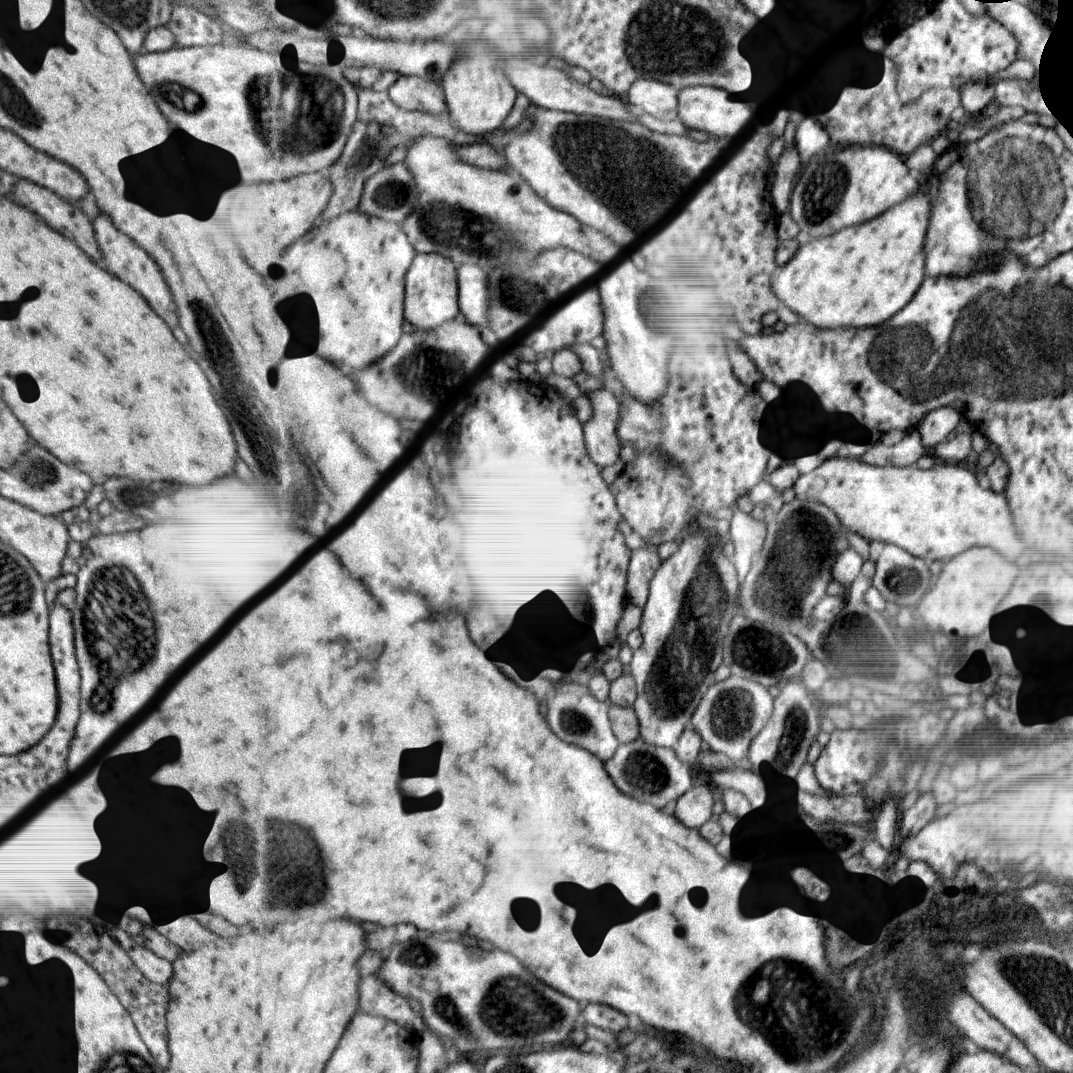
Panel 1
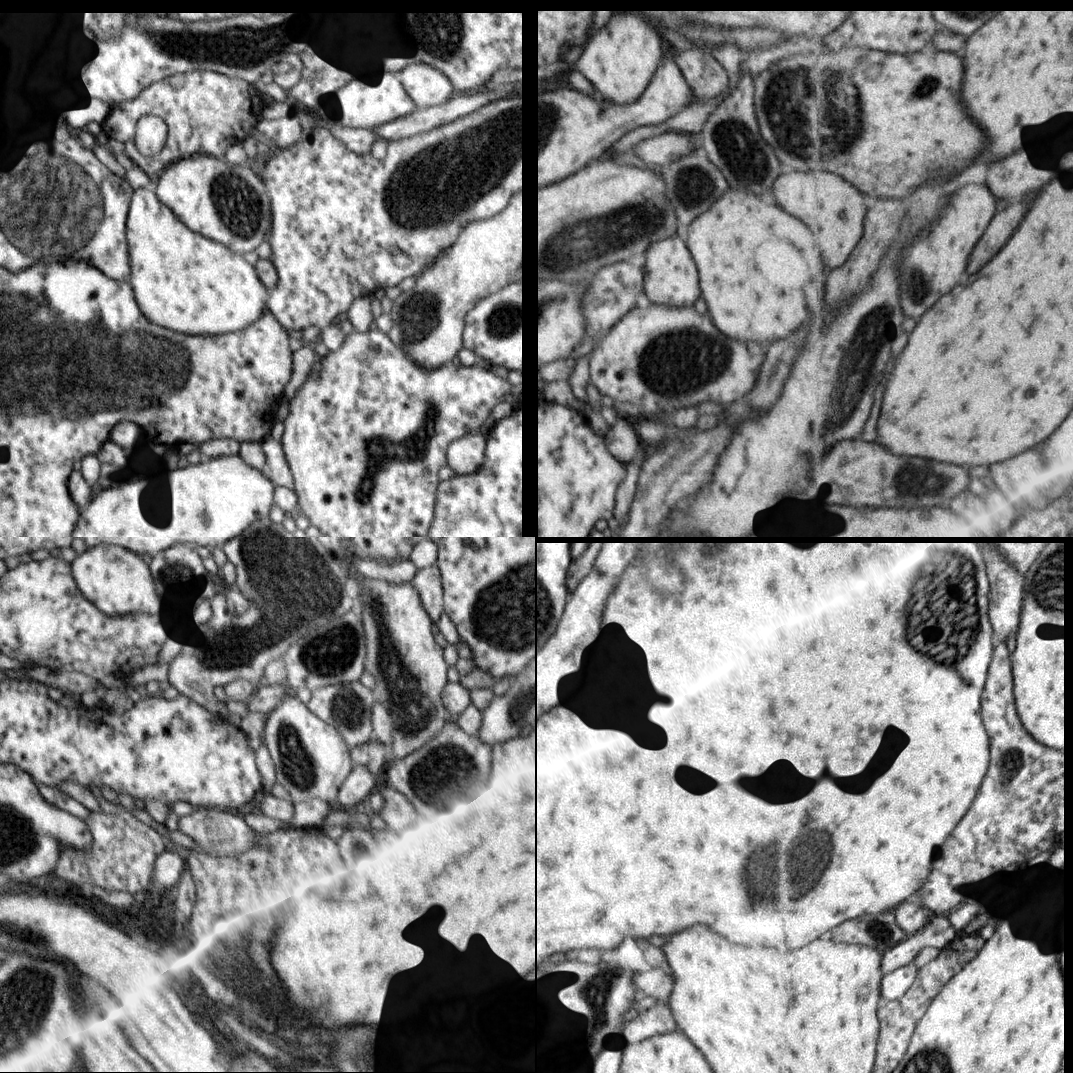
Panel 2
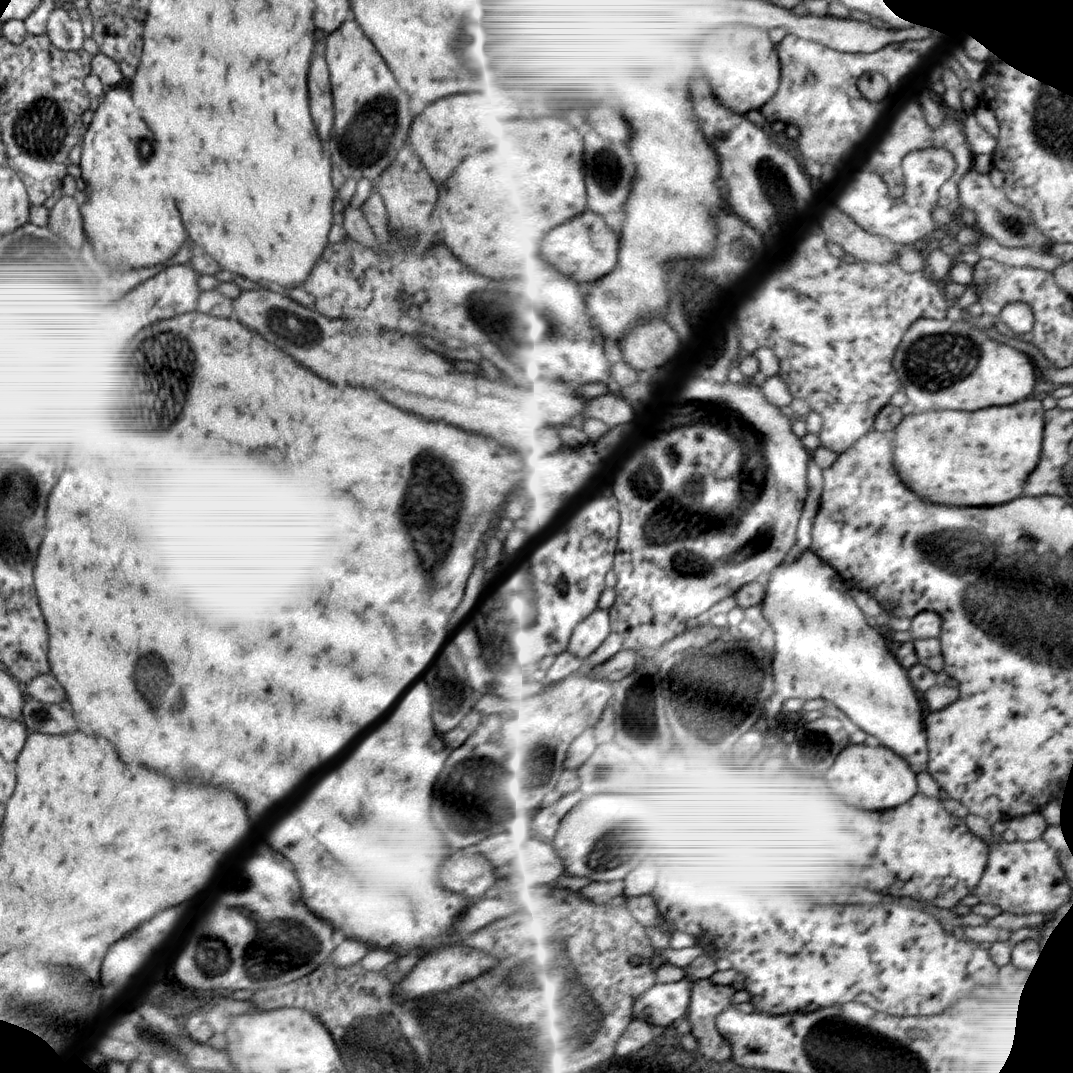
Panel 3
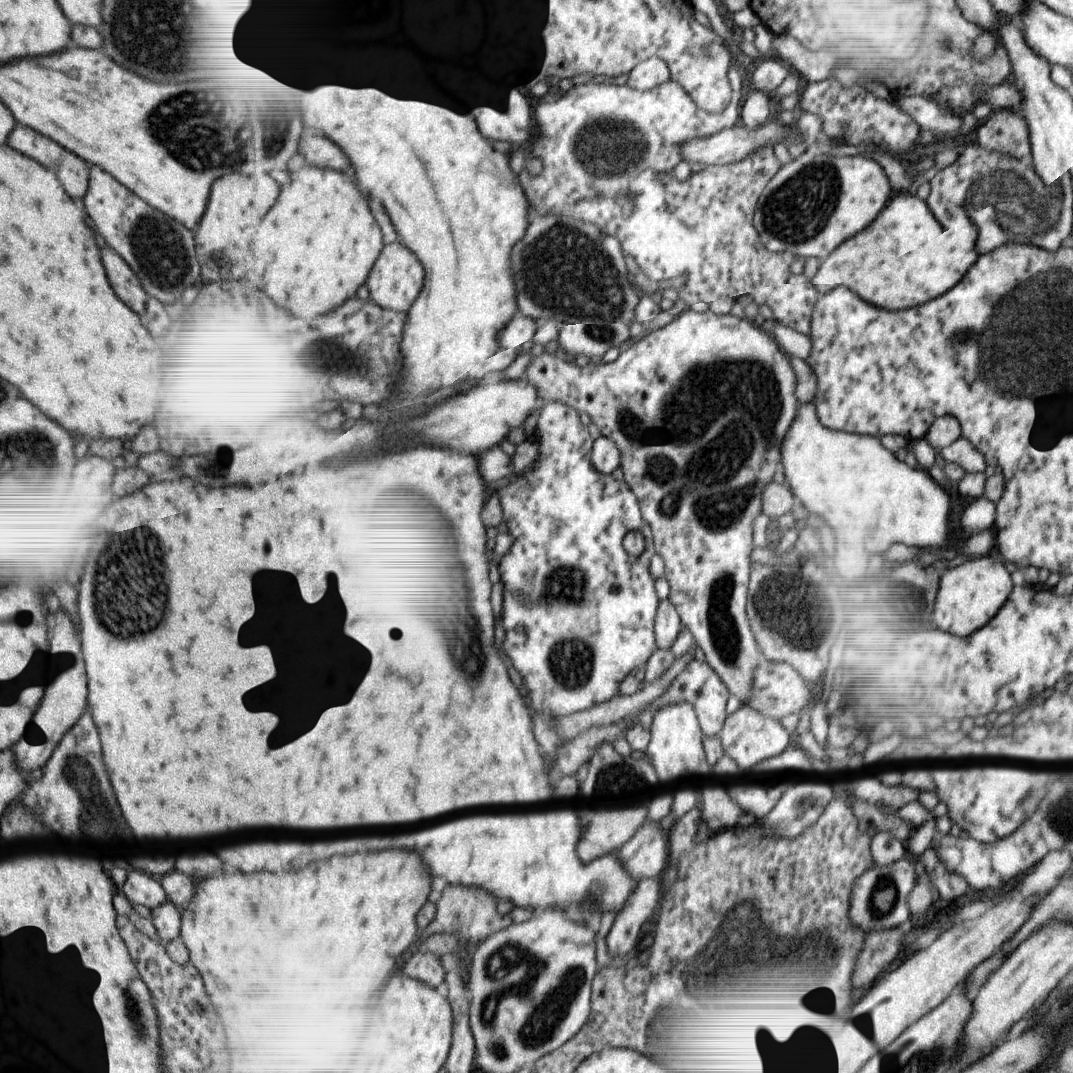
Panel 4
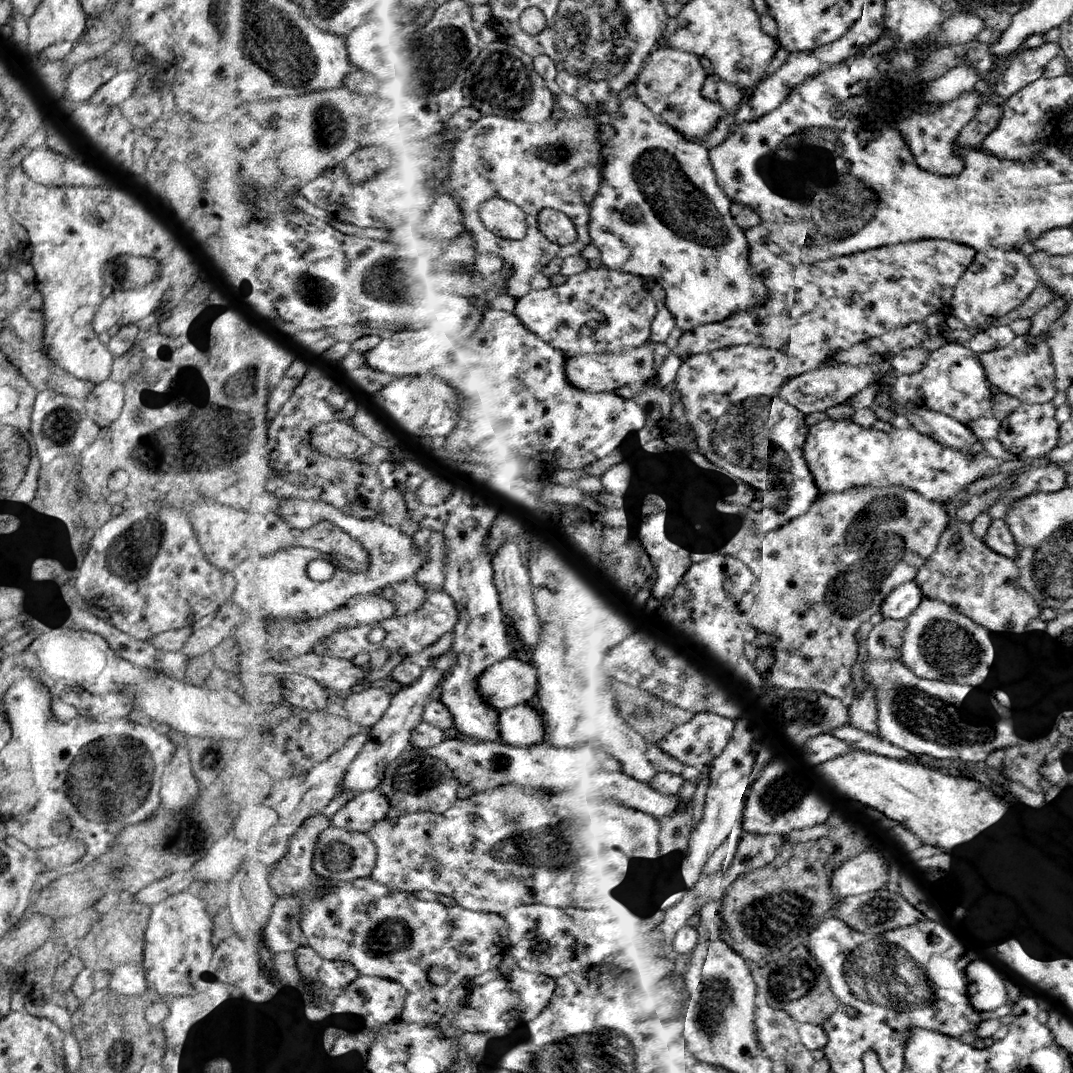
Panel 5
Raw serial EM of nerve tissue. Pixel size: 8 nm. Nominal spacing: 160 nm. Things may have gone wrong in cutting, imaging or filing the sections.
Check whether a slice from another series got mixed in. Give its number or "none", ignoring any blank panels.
5

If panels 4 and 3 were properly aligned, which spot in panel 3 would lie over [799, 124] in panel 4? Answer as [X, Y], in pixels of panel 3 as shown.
[970, 286]

